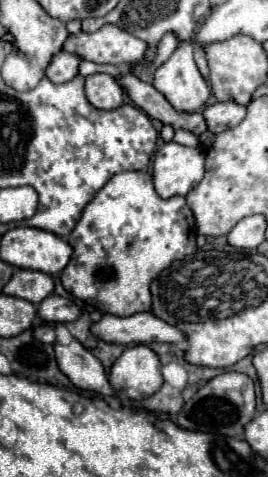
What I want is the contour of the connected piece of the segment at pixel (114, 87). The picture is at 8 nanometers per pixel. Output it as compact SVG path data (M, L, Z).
M90 75L86 77L86 99L96 109L116 109L124 101L122 87L110 75Z

